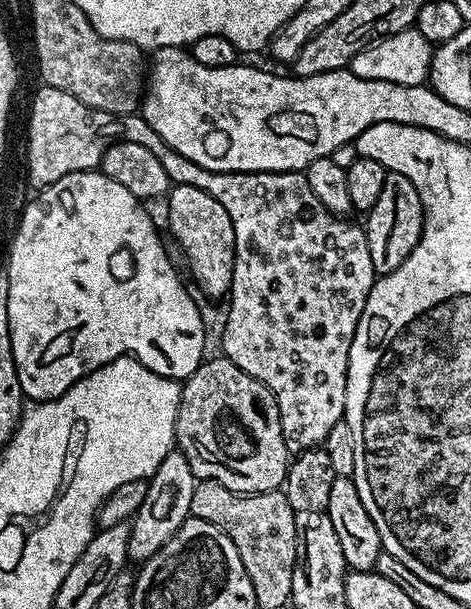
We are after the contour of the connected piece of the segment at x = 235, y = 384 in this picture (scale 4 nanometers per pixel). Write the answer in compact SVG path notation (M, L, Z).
M216 354L213 360L211 358L205 359L198 366L198 370L194 370L194 374L190 374L188 379L183 381L180 389L180 405L178 406L178 414L176 415L175 447L186 458L186 462L190 462L190 470L196 476L197 481L213 480L241 494L277 491L288 478L290 453L284 441L280 411L278 410L278 402L274 398L274 394L262 382L258 382L258 378L254 378L250 374L246 374L246 370L234 366L234 362L230 362L227 356L223 354Z

